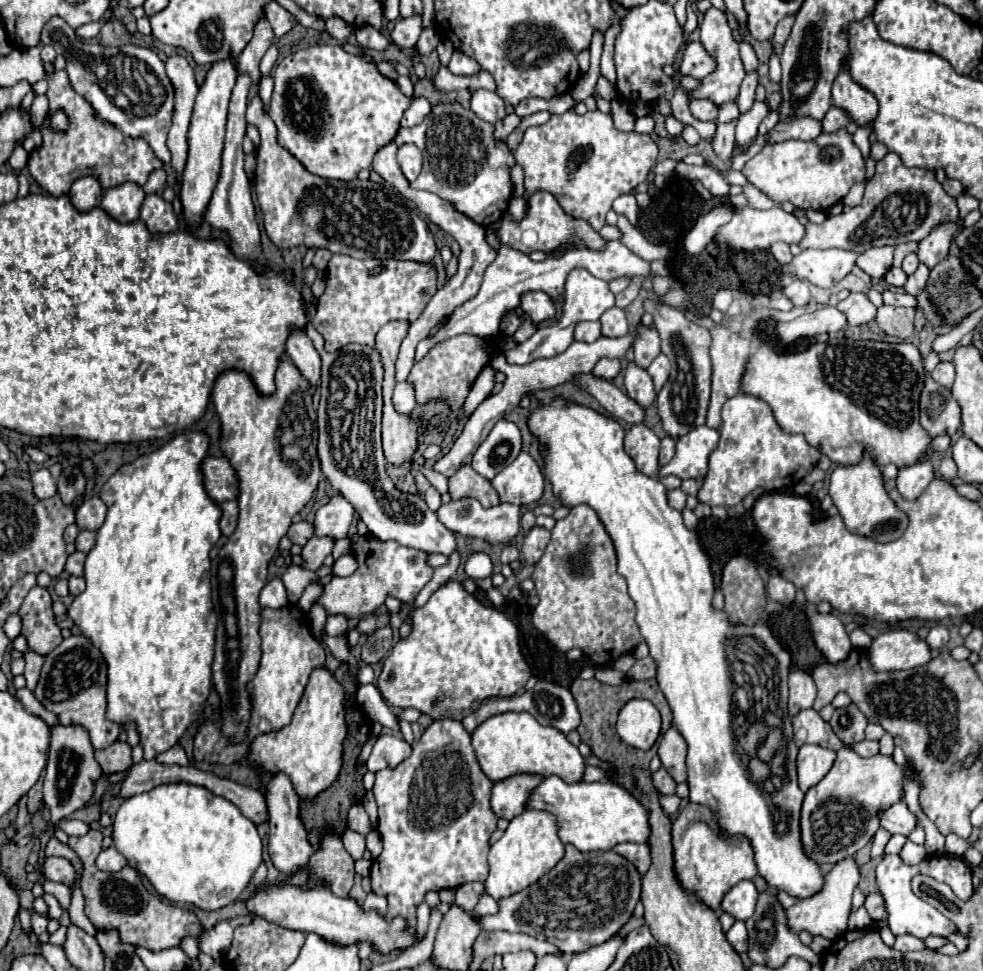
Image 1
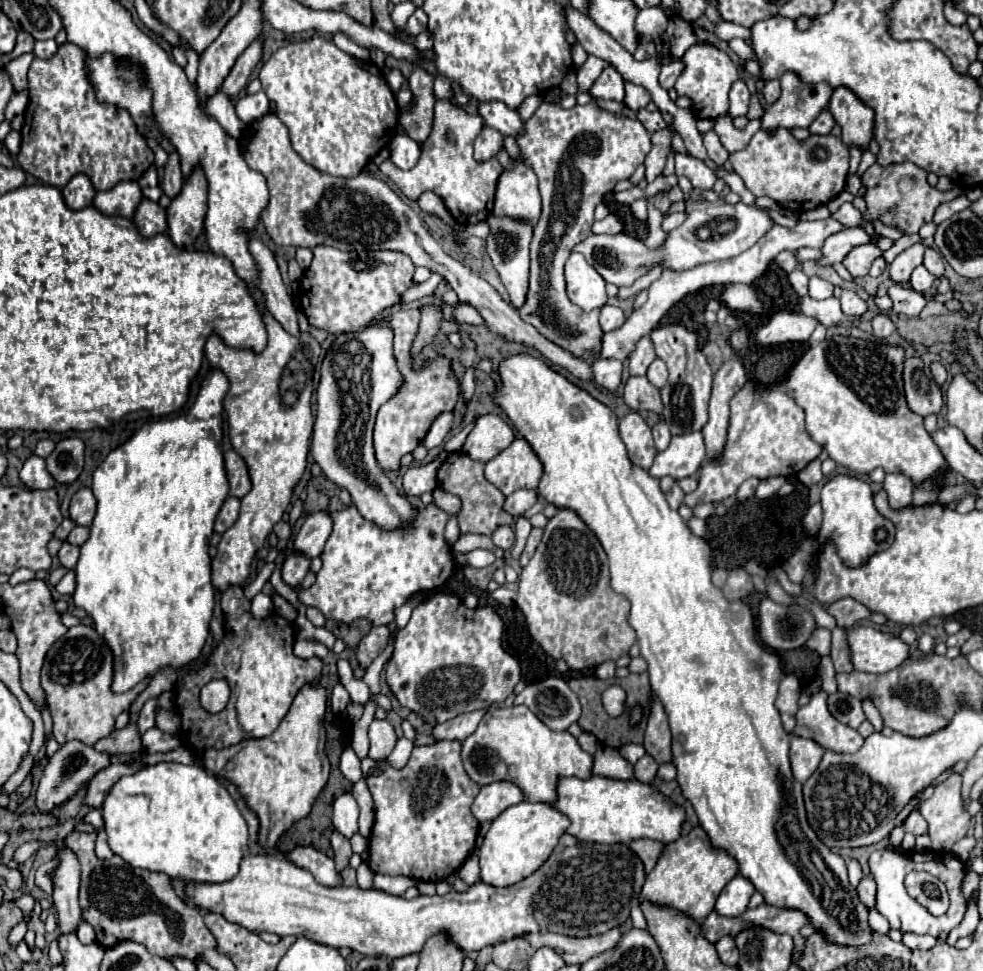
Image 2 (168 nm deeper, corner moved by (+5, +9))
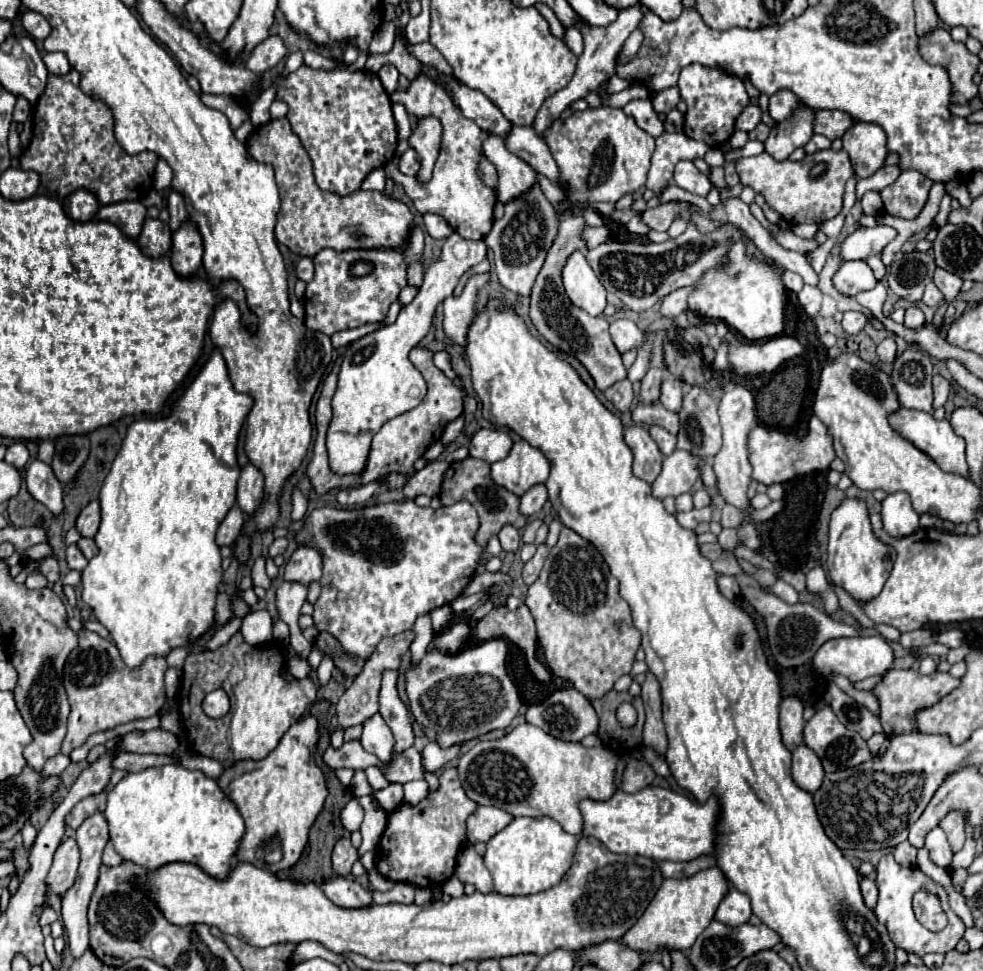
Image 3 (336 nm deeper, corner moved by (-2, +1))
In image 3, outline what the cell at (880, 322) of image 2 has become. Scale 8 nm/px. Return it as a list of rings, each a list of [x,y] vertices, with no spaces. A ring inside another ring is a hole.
[[[885,338],[879,346],[877,346],[877,354],[883,362],[893,362],[897,358],[897,344],[893,338]]]

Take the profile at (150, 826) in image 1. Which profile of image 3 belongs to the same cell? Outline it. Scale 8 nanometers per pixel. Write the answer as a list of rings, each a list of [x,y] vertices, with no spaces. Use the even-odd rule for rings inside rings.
[[[177,764],[159,768],[147,768],[135,774],[127,774],[107,796],[105,818],[109,822],[109,836],[115,840],[115,850],[123,860],[131,860],[147,870],[159,870],[165,864],[189,862],[199,866],[205,874],[217,880],[225,880],[233,870],[241,838],[245,836],[245,822],[237,806],[227,798],[219,784],[199,770],[187,770]]]

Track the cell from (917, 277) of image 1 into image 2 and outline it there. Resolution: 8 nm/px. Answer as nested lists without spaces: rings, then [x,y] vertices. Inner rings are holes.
[[[918,266],[918,268],[912,272],[910,286],[912,286],[916,292],[926,292],[926,290],[930,290],[932,282],[934,282],[934,276],[932,276],[924,266]]]

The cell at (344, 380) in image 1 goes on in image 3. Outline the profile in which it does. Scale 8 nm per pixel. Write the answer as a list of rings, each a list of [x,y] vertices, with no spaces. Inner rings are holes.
[[[453,232],[445,240],[441,258],[425,270],[419,294],[413,298],[411,304],[403,306],[397,320],[347,346],[339,370],[337,390],[333,396],[333,420],[327,430],[329,466],[335,474],[361,474],[367,466],[373,434],[377,434],[387,420],[409,412],[425,398],[427,384],[421,378],[421,372],[409,362],[409,350],[417,346],[421,338],[429,332],[435,308],[453,294],[459,278],[471,266],[479,264],[485,254],[487,246],[483,240],[473,242]]]

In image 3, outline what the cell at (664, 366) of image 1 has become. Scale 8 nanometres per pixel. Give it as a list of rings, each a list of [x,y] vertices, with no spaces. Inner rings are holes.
[[[667,376],[661,384],[661,404],[667,410],[679,412],[681,408],[681,398],[683,398],[683,388],[679,386],[679,380],[673,376]]]

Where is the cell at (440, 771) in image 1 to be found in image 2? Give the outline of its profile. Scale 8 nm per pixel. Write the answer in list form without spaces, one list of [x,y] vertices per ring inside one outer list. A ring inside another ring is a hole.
[[[458,740],[414,746],[402,770],[380,760],[382,774],[366,780],[376,806],[376,820],[368,840],[368,866],[372,872],[440,882],[452,876],[472,854],[478,822],[470,814],[470,806],[480,786],[466,778],[460,746]]]

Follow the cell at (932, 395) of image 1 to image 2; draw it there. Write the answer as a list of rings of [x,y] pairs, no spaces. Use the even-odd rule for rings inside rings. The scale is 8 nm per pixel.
[[[906,358],[904,360],[904,392],[908,408],[918,416],[938,414],[944,400],[940,386],[934,382],[930,368],[922,362],[922,358]]]

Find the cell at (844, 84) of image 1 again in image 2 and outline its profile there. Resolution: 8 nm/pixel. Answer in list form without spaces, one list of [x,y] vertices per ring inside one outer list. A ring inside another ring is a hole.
[[[836,88],[828,108],[842,126],[842,142],[866,150],[874,138],[874,110],[862,104],[848,88]]]

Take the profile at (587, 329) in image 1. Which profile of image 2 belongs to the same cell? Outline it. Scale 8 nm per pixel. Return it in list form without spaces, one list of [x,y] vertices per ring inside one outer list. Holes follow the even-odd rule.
[[[542,102],[534,116],[526,122],[526,130],[522,132],[522,138],[516,138],[524,164],[528,164],[534,174],[538,176],[538,188],[542,196],[542,214],[538,224],[534,226],[534,238],[530,244],[530,290],[526,296],[524,306],[518,310],[520,318],[528,324],[532,324],[544,338],[554,342],[556,346],[564,348],[576,358],[582,360],[596,360],[600,356],[602,346],[602,330],[598,324],[600,308],[592,312],[584,312],[576,304],[570,302],[566,296],[566,282],[564,282],[564,262],[570,256],[572,248],[582,242],[582,238],[592,234],[592,222],[594,222],[594,208],[602,202],[602,198],[614,190],[618,180],[628,180],[634,170],[644,162],[646,154],[650,152],[650,134],[648,130],[638,122],[622,114],[614,114],[608,110],[602,110],[596,106],[596,102],[588,102],[584,106],[574,106],[570,110],[564,110],[560,104],[548,104]]]

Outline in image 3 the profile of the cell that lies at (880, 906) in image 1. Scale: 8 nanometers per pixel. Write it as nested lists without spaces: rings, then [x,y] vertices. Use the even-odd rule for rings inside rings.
[[[871,876],[861,878],[861,894],[863,894],[865,906],[873,910],[873,906],[877,904],[877,884],[875,884],[875,880]]]

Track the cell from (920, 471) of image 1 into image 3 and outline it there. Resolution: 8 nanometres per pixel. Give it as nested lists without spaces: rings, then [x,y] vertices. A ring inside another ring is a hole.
[[[905,492],[889,494],[881,508],[883,526],[891,536],[909,536],[919,528],[919,514],[911,506],[911,498]]]

